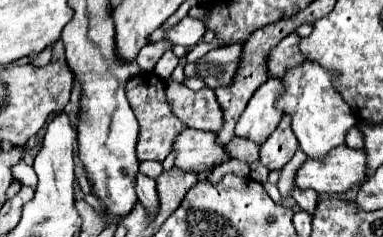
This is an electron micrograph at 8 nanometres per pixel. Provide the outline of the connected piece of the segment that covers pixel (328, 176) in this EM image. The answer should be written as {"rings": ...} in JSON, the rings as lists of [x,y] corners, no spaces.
{"rings":[[[336,146],[326,158],[306,162],[298,168],[294,184],[300,190],[314,190],[318,194],[344,194],[366,178],[366,154],[348,146]]]}

